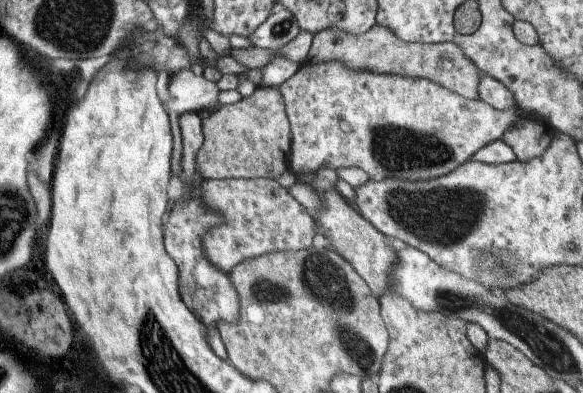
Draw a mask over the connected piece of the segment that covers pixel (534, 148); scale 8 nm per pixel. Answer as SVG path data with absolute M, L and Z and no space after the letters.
M521 111L525 116L506 129L501 139L512 149L516 160L528 161L540 157L548 147L554 131L546 122Z

